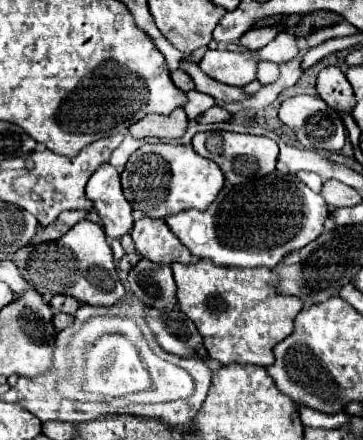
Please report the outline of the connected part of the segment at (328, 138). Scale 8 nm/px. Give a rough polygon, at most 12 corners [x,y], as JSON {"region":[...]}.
{"region":[[320,97],[282,103],[280,121],[306,149],[338,151],[346,127]]}

